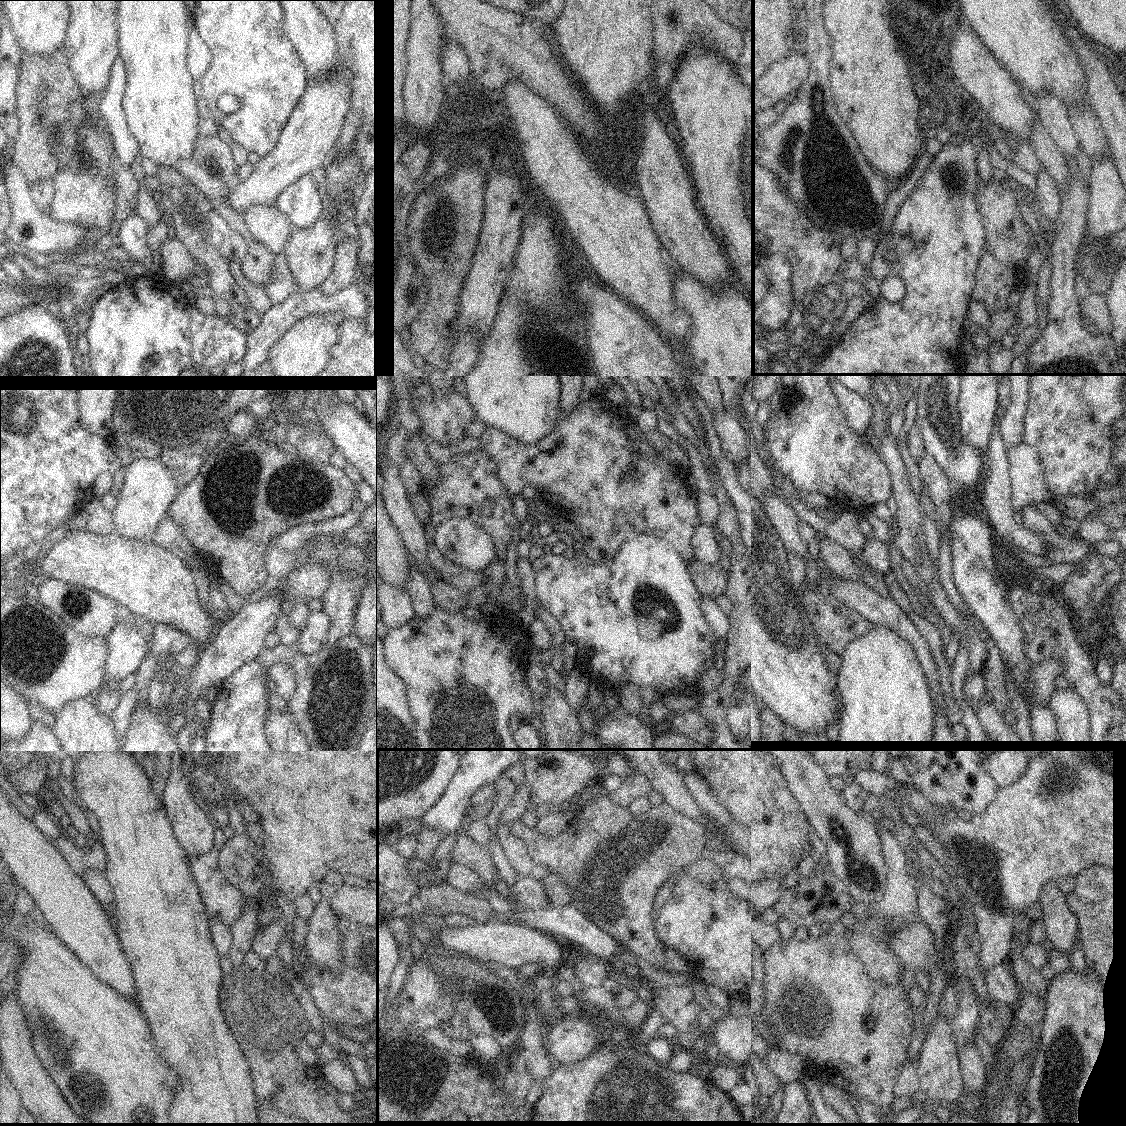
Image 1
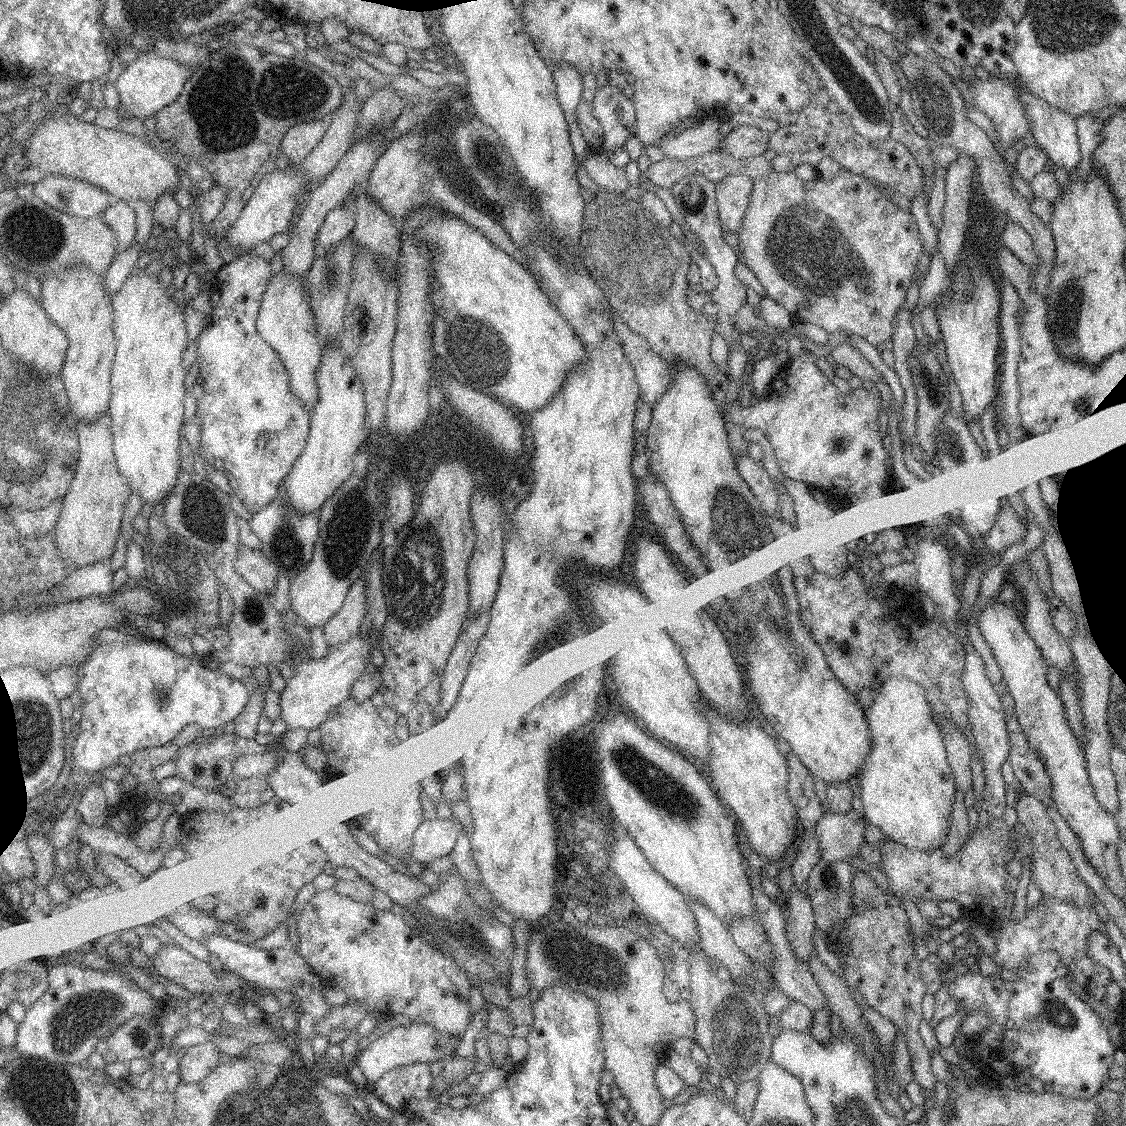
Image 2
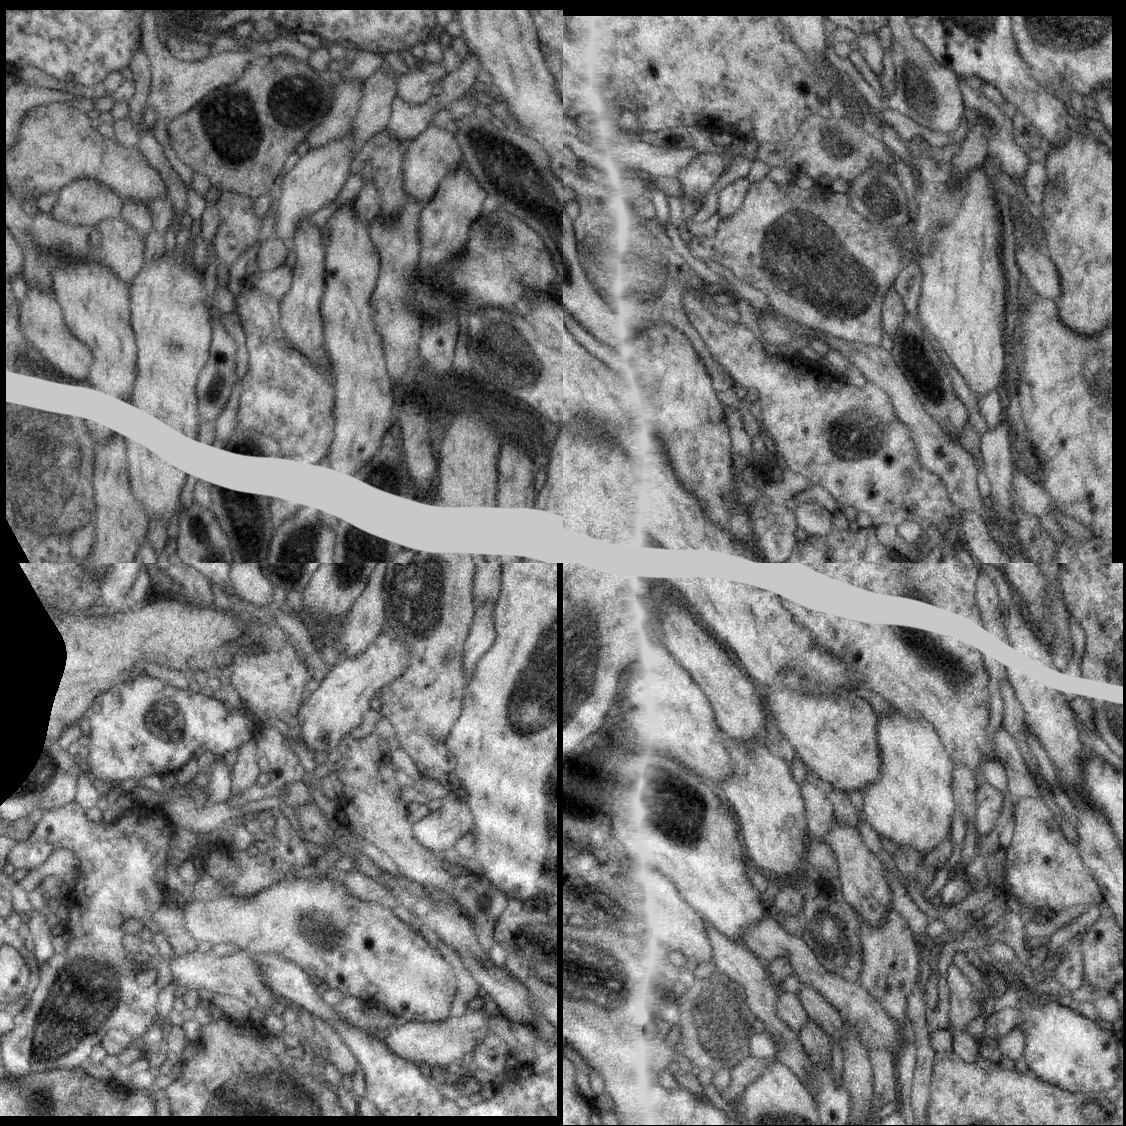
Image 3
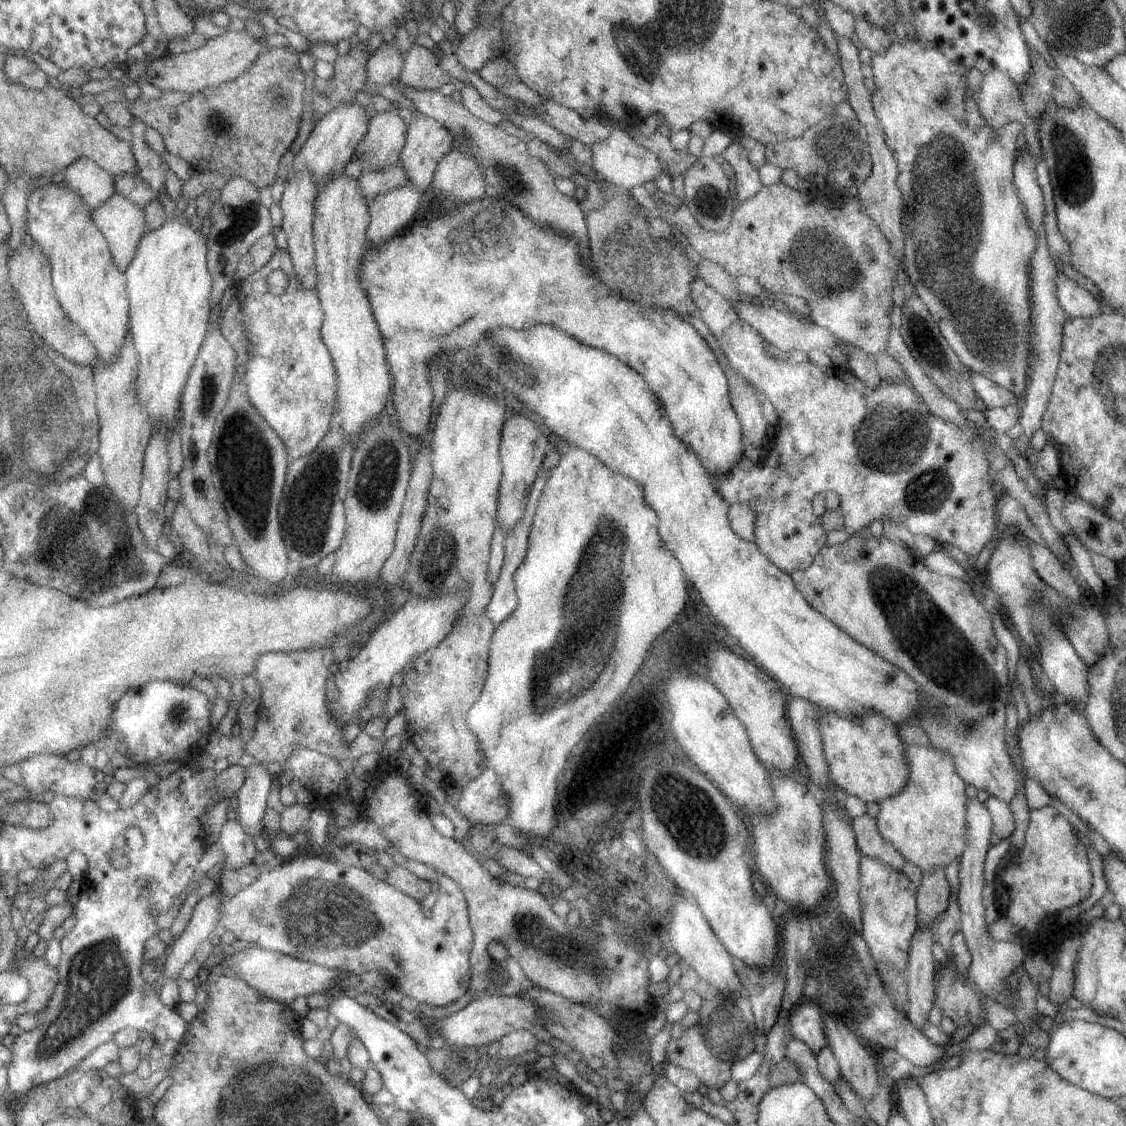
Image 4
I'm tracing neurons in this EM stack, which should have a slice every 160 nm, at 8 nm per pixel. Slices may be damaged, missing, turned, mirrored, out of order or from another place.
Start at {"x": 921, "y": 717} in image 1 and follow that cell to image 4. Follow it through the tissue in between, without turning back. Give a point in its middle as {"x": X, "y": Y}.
{"x": 927, "y": 822}

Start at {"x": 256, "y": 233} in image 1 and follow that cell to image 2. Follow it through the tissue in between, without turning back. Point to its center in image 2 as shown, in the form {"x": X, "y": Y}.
{"x": 257, "y": 569}

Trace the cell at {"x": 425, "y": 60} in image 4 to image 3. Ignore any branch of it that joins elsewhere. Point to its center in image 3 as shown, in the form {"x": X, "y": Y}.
{"x": 416, "y": 86}

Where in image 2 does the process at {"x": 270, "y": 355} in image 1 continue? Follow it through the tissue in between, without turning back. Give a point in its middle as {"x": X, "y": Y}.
{"x": 324, "y": 683}

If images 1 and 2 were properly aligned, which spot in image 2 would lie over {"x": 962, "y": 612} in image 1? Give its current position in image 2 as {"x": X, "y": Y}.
{"x": 969, "y": 638}

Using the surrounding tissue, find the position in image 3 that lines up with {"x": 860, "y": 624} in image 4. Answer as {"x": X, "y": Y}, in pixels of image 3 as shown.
{"x": 852, "y": 628}

